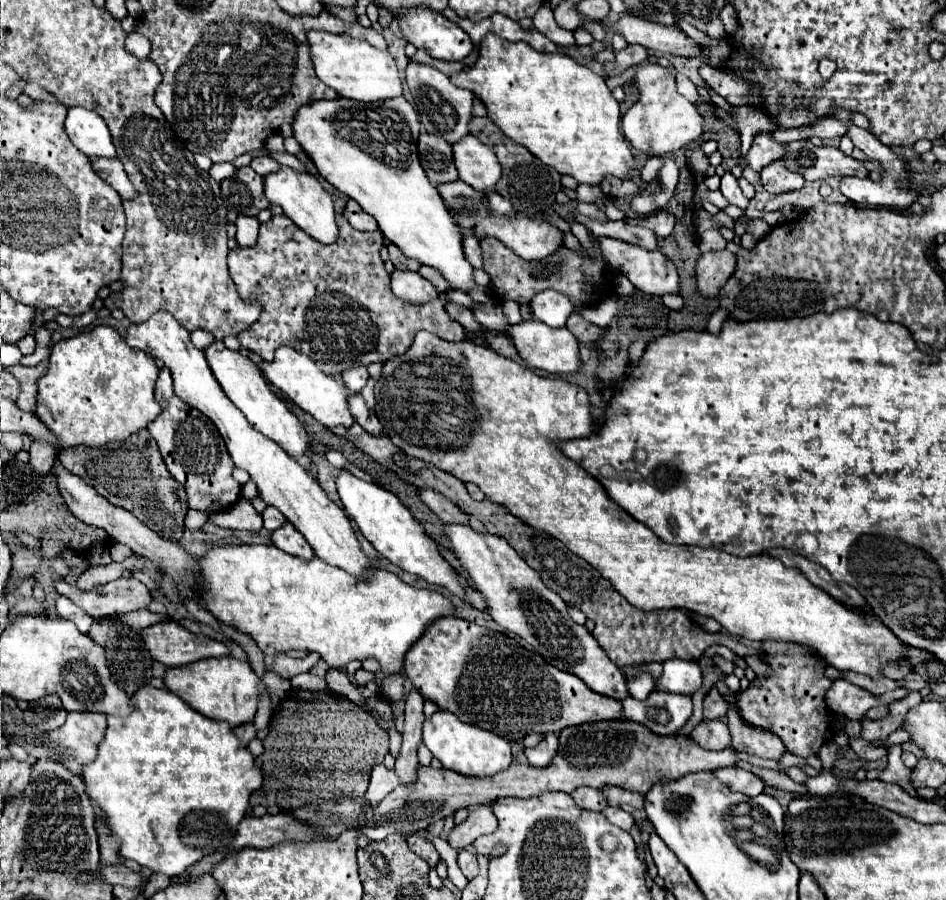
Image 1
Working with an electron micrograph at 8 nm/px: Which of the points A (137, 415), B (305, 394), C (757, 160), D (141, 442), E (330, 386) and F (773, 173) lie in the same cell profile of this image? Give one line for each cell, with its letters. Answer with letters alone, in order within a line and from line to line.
A
B E
C
D
F

